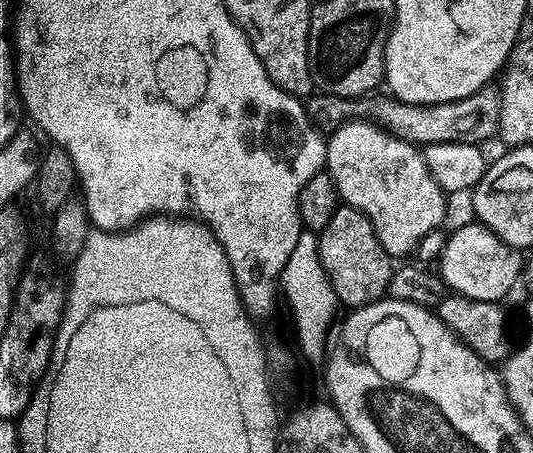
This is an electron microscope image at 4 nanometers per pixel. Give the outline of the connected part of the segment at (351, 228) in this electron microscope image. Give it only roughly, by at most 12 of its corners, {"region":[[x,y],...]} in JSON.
{"region":[[337,205],[318,266],[337,303],[387,295],[394,260],[361,210]]}

